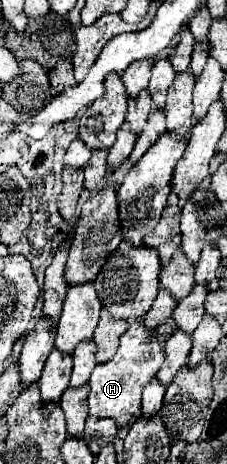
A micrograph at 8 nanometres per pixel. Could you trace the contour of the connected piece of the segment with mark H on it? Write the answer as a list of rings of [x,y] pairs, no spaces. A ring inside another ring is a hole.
[[[141,321],[129,325],[127,333],[121,335],[121,345],[113,359],[103,365],[97,365],[89,379],[89,415],[95,417],[111,417],[119,427],[127,427],[141,409],[141,391],[151,379],[155,379],[157,371],[163,365],[161,345],[151,341],[151,333],[145,329]]]

